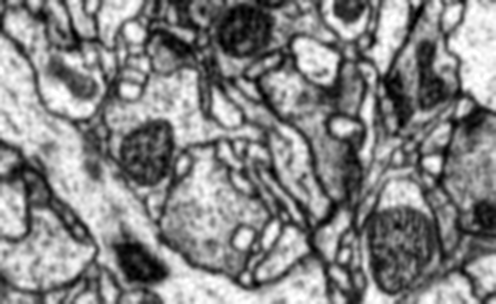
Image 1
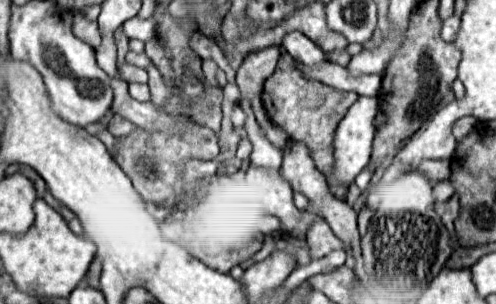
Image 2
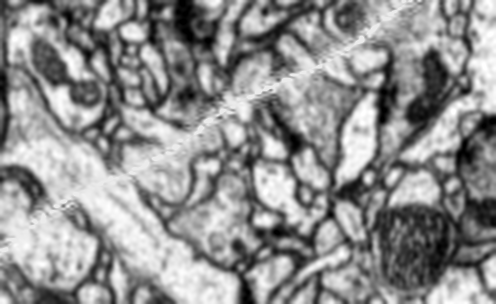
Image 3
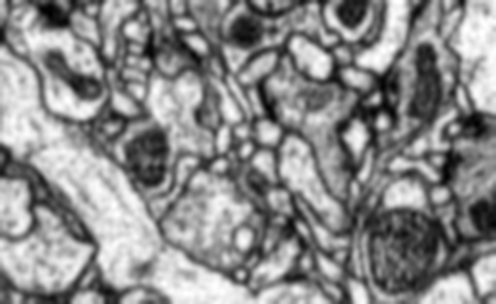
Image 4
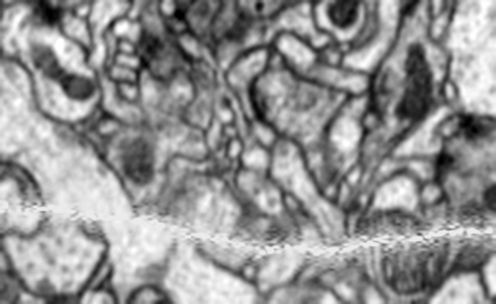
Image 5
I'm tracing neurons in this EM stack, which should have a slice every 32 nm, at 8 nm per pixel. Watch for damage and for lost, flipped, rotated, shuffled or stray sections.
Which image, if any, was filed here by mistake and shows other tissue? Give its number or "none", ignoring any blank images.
none

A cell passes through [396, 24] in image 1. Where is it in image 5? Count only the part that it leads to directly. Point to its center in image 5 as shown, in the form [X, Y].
[368, 59]

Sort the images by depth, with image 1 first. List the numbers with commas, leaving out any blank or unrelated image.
1, 4, 5, 2, 3

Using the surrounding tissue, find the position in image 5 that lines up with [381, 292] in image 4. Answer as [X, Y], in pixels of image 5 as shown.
[391, 292]

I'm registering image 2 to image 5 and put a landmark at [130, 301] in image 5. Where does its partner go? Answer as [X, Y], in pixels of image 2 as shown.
[120, 301]

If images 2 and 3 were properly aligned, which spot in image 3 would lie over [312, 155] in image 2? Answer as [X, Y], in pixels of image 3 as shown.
[318, 151]

